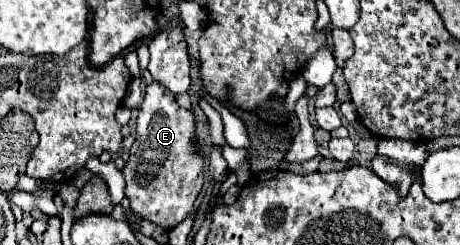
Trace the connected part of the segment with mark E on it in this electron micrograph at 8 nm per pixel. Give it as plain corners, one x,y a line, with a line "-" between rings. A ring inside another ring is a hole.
154,80
146,86
136,124
136,142
124,166
130,208
162,228
174,228
192,212
204,182
204,162
192,144
194,116
190,110
178,106
168,88

